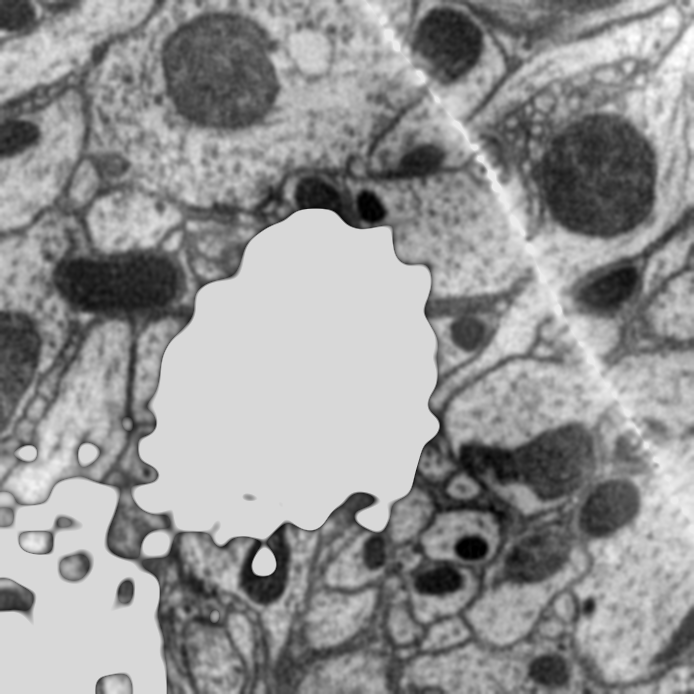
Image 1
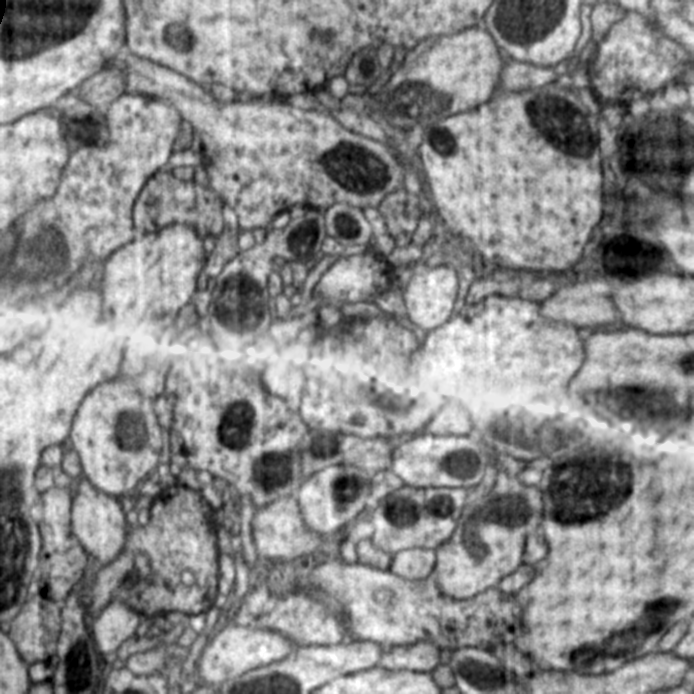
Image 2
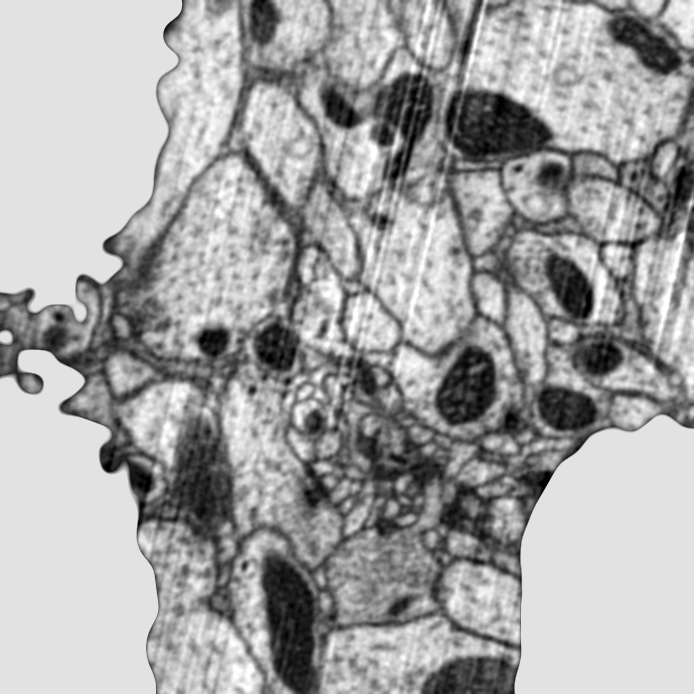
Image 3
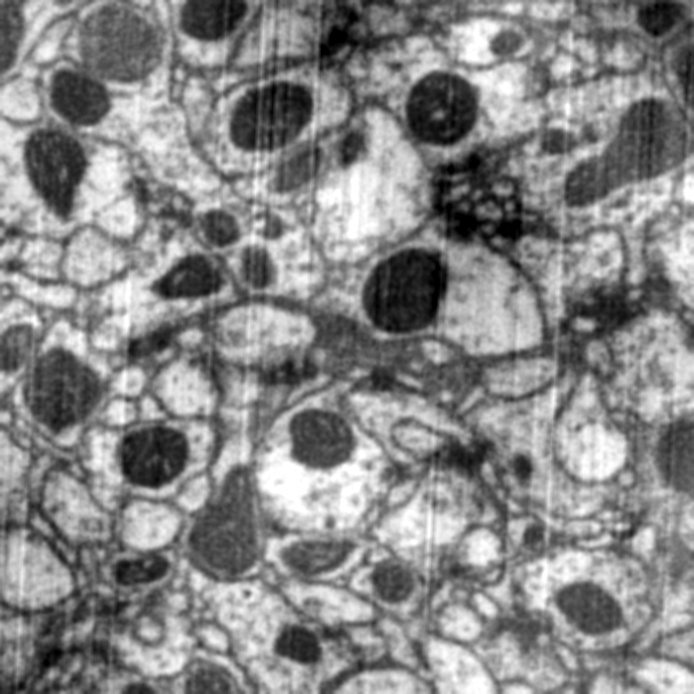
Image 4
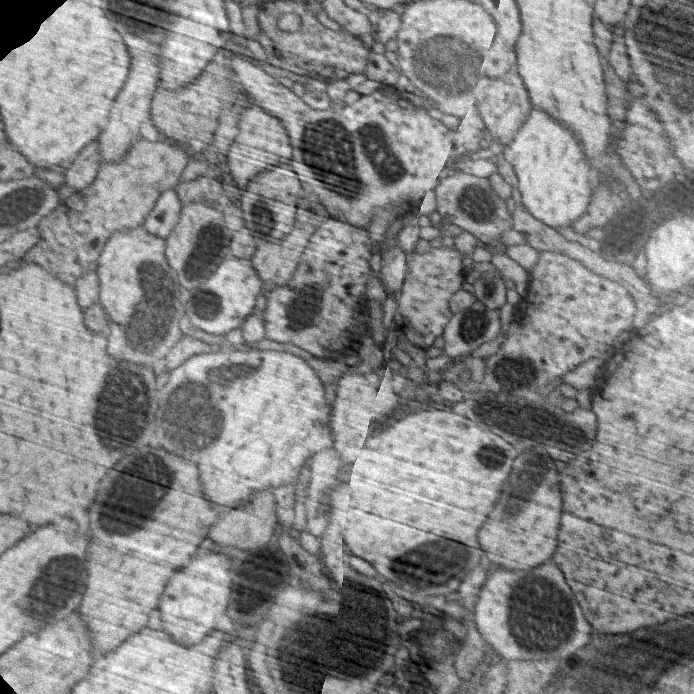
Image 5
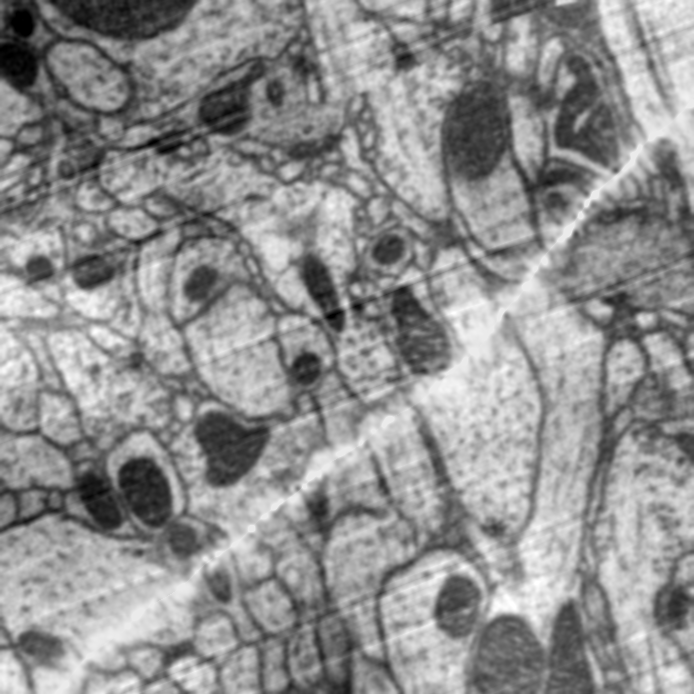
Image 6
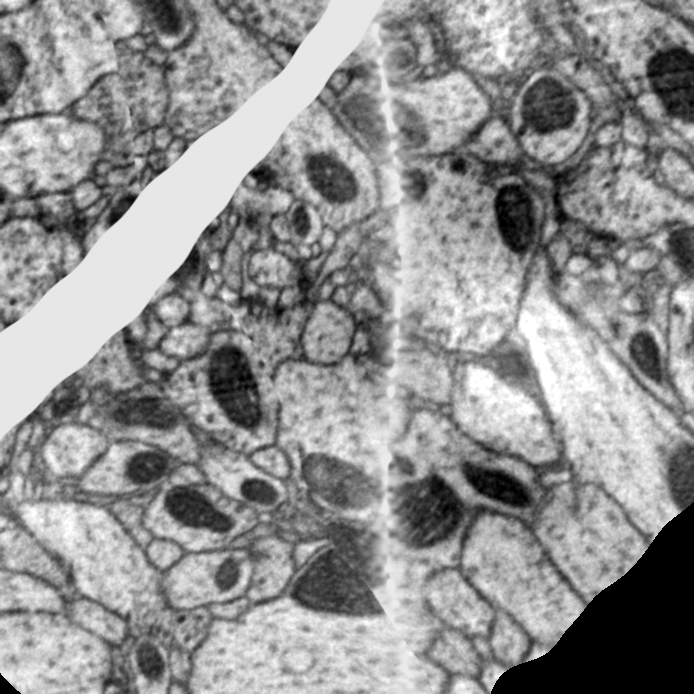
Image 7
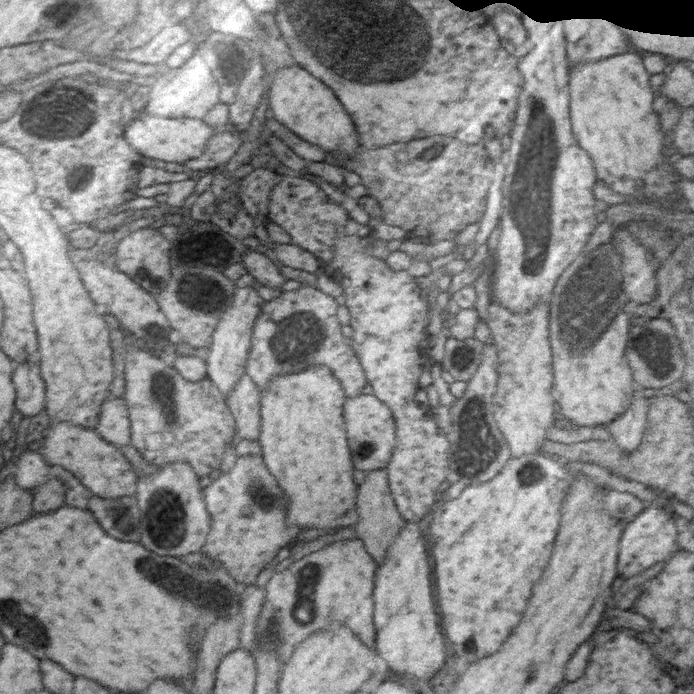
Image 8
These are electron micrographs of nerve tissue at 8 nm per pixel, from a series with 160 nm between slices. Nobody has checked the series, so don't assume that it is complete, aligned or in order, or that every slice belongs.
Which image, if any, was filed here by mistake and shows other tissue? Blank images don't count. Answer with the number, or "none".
4

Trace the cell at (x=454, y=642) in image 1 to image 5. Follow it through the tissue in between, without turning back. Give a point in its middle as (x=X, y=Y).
(x=163, y=217)

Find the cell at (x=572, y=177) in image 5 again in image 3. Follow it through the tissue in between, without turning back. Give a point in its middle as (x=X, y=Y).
(x=481, y=598)

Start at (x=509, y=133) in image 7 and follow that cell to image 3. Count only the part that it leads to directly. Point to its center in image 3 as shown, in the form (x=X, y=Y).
(x=126, y=372)

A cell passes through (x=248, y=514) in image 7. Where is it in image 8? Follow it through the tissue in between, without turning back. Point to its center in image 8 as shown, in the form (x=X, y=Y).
(x=172, y=422)

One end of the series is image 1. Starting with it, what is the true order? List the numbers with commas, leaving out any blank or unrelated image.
1, 5, 2, 7, 3, 8, 6

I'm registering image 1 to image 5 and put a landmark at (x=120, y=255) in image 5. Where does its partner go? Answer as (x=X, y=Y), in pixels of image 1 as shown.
(x=484, y=635)

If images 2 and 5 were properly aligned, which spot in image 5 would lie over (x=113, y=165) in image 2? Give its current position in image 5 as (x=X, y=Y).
(x=671, y=178)

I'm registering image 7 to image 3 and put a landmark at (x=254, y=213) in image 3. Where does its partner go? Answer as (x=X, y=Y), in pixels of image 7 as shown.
(x=453, y=317)

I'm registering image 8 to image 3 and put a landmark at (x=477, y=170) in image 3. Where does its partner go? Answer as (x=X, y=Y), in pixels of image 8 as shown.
(x=227, y=563)

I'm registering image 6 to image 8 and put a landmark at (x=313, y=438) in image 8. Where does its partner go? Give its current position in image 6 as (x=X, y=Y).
(x=260, y=386)

